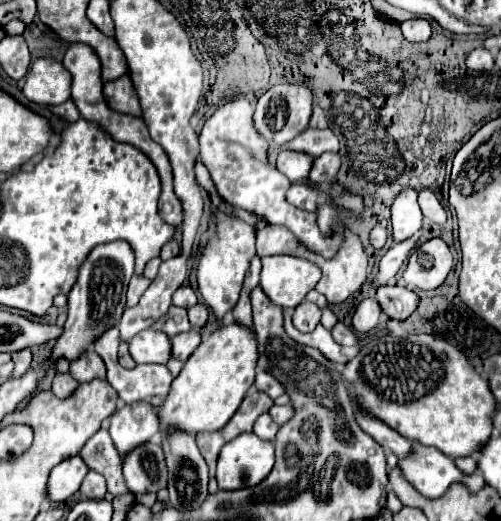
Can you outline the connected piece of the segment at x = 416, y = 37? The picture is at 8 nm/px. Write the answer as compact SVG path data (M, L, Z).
M411 18L401 24L403 36L409 42L425 42L431 36L431 24L425 18Z

